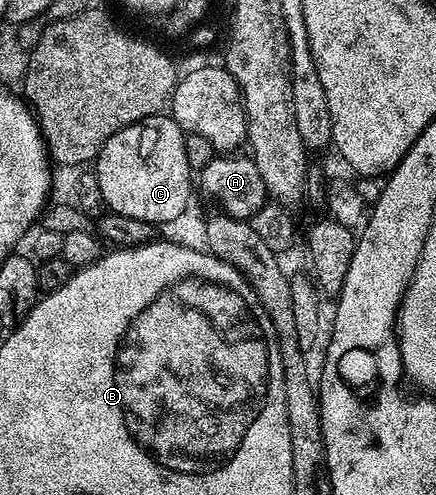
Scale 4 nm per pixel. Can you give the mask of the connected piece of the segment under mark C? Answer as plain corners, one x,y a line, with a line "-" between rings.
170,115
139,120
105,142
93,164
103,203
110,211
152,226
171,224
187,208
193,192
193,169
185,158
184,131

